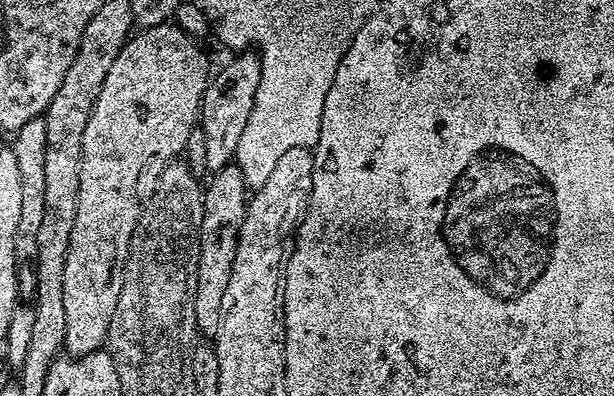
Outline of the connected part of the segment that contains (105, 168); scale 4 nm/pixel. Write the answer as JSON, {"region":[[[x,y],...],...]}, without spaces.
{"region":[[[175,22],[158,24],[152,28],[136,31],[117,54],[109,74],[105,74],[105,83],[101,85],[101,94],[97,94],[97,102],[89,114],[89,122],[85,122],[85,138],[81,142],[81,182],[77,194],[77,222],[73,222],[73,234],[69,238],[69,250],[65,254],[65,278],[63,279],[65,284],[65,348],[72,357],[100,351],[107,343],[109,322],[113,322],[113,310],[117,310],[117,298],[121,290],[121,279],[117,273],[126,257],[127,247],[133,238],[133,230],[139,221],[141,211],[139,179],[142,178],[143,171],[148,168],[152,174],[162,172],[166,164],[172,163],[184,151],[190,131],[197,124],[199,107],[203,101],[203,91],[207,89],[209,83],[207,56],[198,46],[200,45],[197,40],[179,28]]]}

